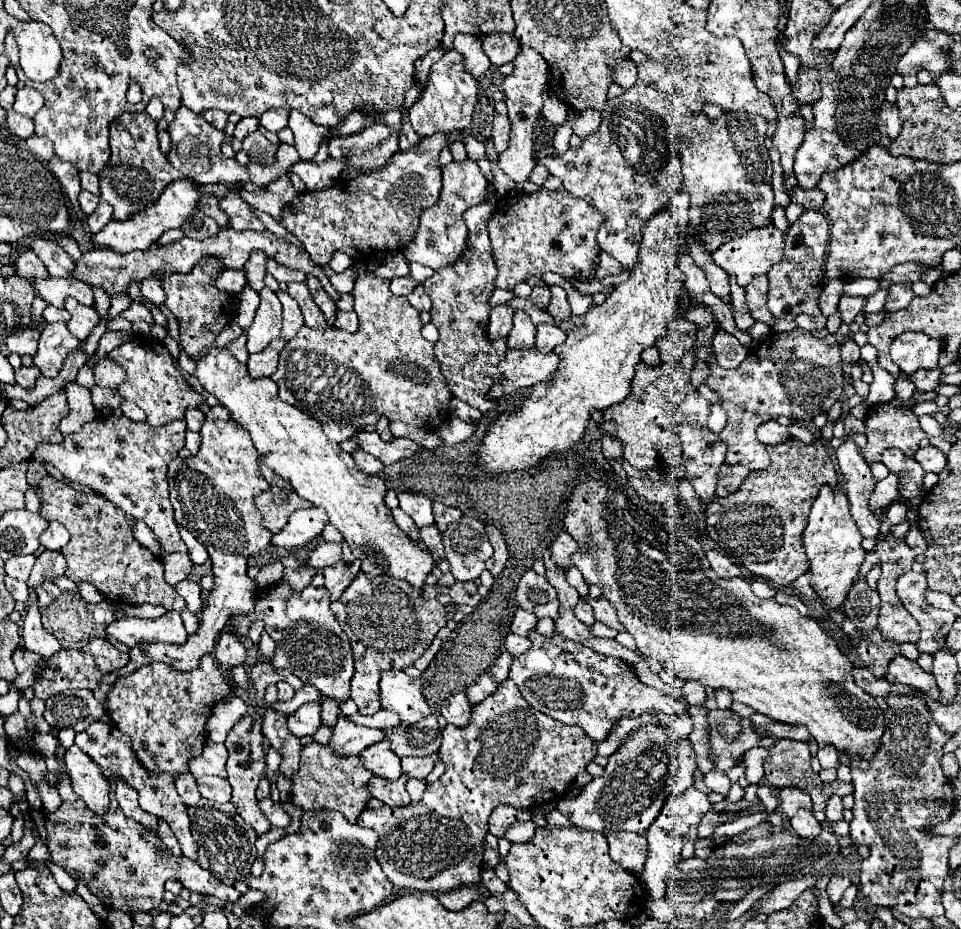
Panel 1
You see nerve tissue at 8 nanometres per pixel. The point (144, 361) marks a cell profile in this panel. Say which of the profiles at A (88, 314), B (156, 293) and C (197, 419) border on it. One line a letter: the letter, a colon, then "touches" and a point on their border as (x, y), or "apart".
A: apart
B: apart
C: touches (188, 408)

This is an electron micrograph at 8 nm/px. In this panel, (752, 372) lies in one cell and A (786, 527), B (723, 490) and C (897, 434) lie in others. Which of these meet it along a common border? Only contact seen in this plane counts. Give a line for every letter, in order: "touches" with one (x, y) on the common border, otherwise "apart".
A: touches (768, 464)
B: touches (739, 464)
C: apart

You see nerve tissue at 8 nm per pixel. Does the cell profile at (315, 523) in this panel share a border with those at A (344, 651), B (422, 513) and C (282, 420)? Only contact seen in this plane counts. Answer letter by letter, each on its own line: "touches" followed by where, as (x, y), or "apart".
A: apart
B: apart
C: touches (325, 510)

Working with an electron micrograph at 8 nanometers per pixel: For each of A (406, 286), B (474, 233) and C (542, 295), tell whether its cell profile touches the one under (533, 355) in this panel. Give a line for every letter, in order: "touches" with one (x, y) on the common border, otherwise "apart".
A: apart
B: touches (496, 380)
C: apart

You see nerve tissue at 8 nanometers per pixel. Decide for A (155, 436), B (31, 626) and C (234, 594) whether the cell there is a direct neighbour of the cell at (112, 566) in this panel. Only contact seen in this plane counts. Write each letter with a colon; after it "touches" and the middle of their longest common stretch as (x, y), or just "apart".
A: touches (116, 504)
B: apart
C: touches (198, 626)

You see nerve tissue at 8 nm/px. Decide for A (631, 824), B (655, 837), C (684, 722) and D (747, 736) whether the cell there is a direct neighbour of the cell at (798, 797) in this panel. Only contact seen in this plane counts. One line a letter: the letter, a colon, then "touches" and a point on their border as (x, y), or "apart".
A: apart
B: apart
C: apart
D: apart

